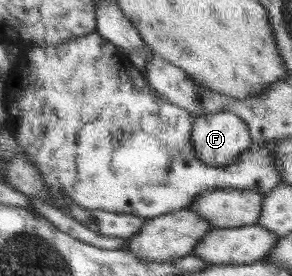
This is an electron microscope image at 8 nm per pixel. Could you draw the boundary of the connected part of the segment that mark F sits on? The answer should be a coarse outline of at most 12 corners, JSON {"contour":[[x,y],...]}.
{"contour":[[230,110],[193,122],[196,158],[230,165],[253,143]]}

